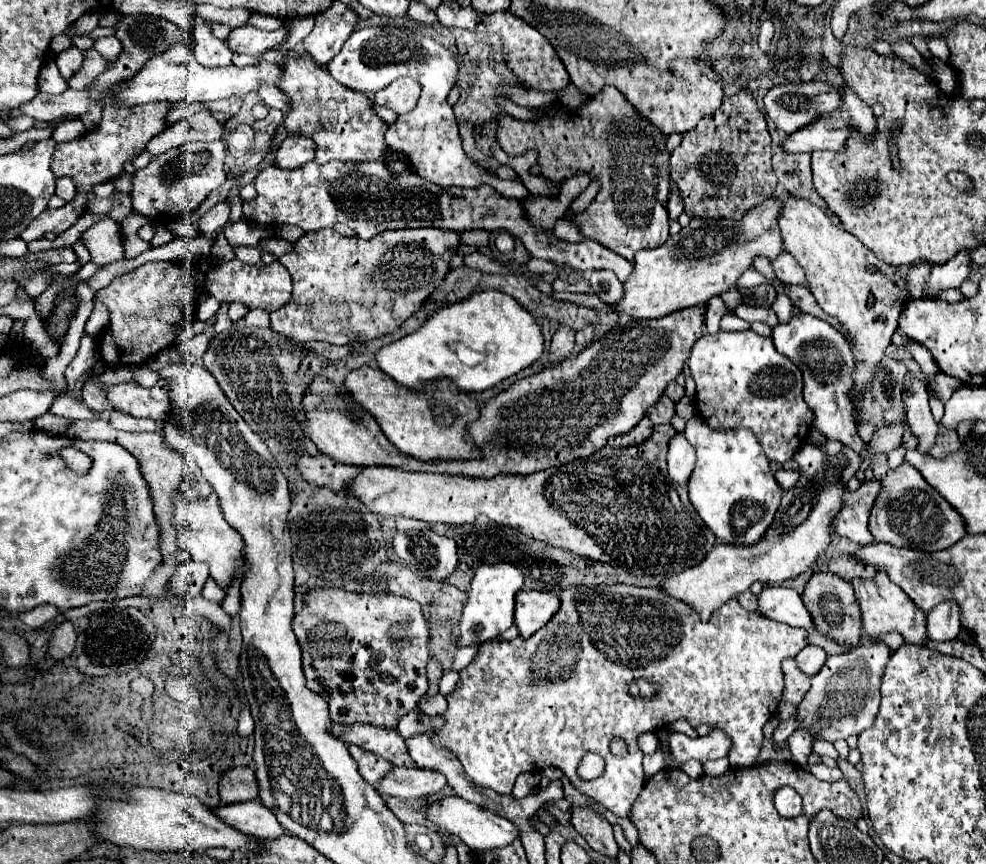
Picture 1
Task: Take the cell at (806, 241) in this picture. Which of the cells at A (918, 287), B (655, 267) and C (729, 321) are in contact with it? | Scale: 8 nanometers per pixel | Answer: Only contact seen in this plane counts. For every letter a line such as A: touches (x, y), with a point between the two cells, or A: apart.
A: touches (906, 288)
B: touches (778, 225)
C: apart

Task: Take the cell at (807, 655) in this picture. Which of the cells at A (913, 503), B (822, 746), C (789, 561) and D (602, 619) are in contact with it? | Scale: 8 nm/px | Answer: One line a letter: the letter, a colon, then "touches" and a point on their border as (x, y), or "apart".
A: apart
B: apart
C: apart
D: touches (800, 651)

